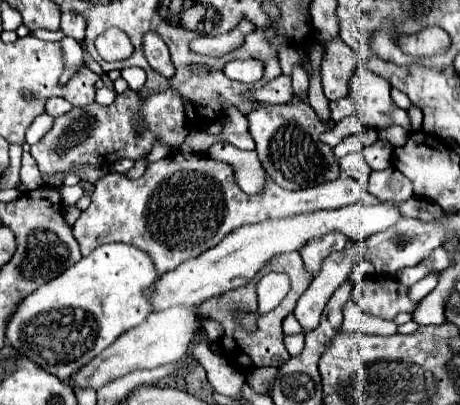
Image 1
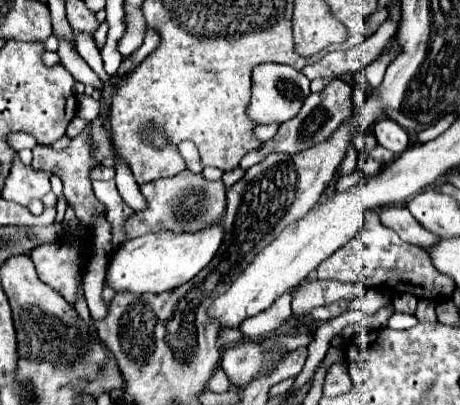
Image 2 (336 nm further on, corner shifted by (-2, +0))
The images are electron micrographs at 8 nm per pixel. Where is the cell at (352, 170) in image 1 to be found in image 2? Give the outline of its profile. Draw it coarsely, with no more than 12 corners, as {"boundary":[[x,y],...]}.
{"boundary":[[366,153],[358,155],[358,167],[368,177],[380,173],[382,165]]}

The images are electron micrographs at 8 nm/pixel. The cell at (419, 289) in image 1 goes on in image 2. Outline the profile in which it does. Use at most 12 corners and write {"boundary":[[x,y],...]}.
{"boundary":[[410,293],[392,297],[398,313],[416,313],[416,299]]}

